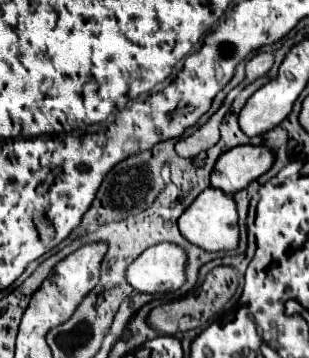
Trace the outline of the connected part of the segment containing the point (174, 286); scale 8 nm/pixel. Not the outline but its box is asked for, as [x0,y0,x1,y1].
[126,242,186,292]

